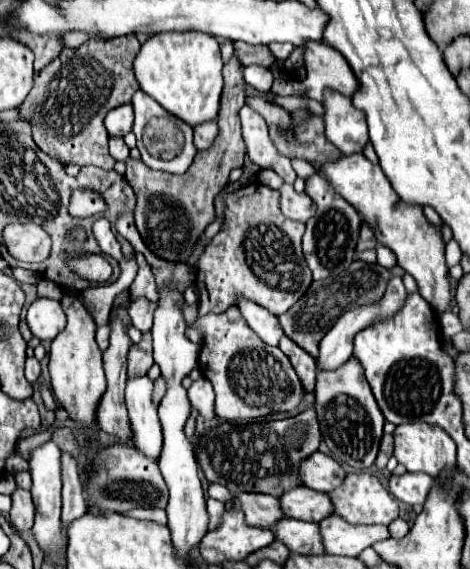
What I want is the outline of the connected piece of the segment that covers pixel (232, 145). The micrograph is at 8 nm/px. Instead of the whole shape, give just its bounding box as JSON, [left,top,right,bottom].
[125,56,247,262]

